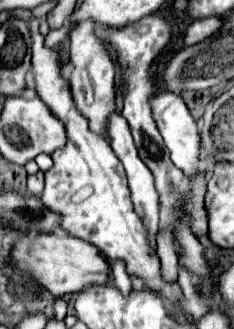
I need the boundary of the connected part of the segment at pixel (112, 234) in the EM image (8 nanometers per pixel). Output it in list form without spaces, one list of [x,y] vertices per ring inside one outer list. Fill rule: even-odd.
[[[30,20],[32,30],[32,66],[36,74],[38,96],[44,98],[46,106],[64,122],[68,144],[56,154],[52,154],[54,166],[46,172],[46,186],[42,192],[42,202],[48,210],[60,216],[60,228],[76,238],[82,238],[98,246],[112,260],[126,260],[128,274],[136,274],[144,280],[146,288],[164,296],[172,306],[182,304],[184,296],[178,284],[168,284],[160,276],[160,260],[150,254],[148,234],[140,216],[132,208],[130,190],[124,174],[124,166],[104,138],[88,130],[88,120],[78,112],[72,94],[68,90],[68,80],[62,72],[62,54],[56,48],[44,48],[44,36],[38,32],[38,20]]]

